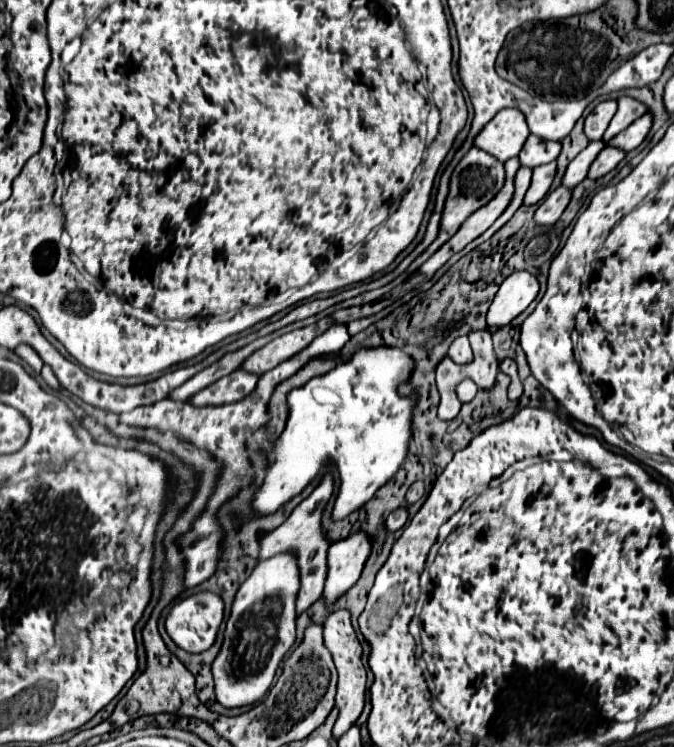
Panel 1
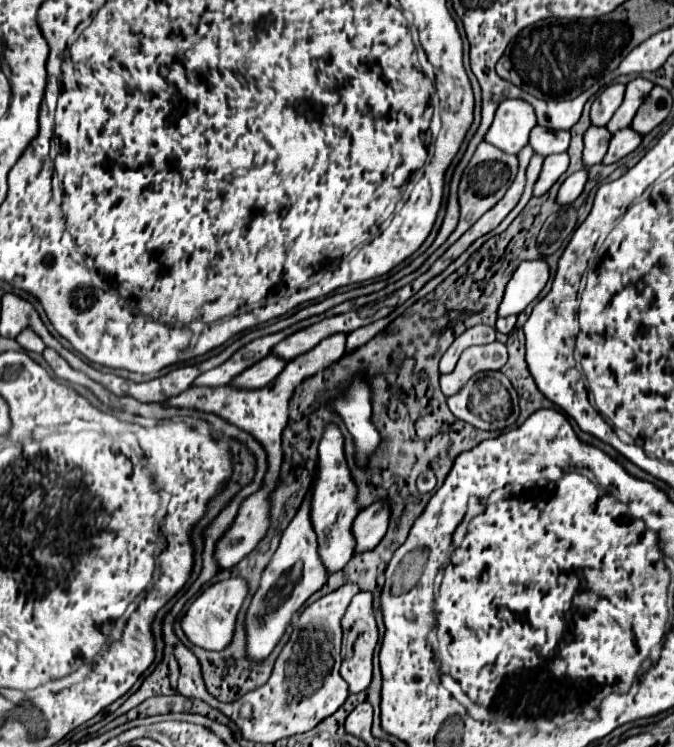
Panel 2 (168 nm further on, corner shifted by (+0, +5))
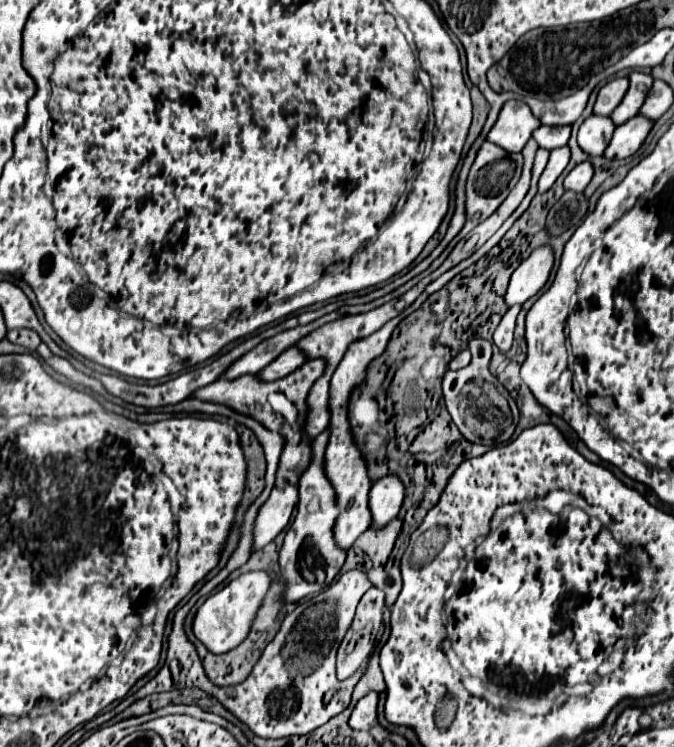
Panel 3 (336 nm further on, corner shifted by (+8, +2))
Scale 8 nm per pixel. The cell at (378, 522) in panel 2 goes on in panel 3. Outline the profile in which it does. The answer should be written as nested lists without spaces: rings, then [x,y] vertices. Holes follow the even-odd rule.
[[[395,475],[379,479],[369,493],[369,509],[371,509],[369,529],[383,529],[383,525],[387,525],[391,519],[397,517],[401,503],[403,503],[403,483]]]

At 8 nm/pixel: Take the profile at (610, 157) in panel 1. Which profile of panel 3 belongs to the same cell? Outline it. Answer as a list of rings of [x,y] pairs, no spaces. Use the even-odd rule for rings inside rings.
[[[641,115],[619,125],[613,133],[609,147],[605,149],[605,157],[607,159],[625,159],[625,157],[633,155],[643,145],[651,127],[653,127],[653,121],[647,121]]]

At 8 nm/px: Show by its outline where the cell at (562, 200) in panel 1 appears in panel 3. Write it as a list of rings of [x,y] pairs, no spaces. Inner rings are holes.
[[[583,161],[583,163],[579,163],[579,165],[565,177],[563,187],[565,187],[567,191],[583,191],[583,189],[589,185],[591,177],[593,177],[593,167],[591,167],[589,161]]]

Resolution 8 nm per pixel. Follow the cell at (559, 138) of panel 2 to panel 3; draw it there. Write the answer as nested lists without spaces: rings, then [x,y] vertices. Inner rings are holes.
[[[541,125],[539,129],[535,129],[533,139],[537,141],[537,145],[541,149],[549,149],[551,151],[551,149],[567,145],[569,135],[571,135],[571,127],[569,125],[565,125],[565,127],[547,127],[547,125]]]

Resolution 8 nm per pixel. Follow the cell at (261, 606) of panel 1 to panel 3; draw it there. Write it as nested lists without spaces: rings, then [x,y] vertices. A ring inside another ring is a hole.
[[[323,431],[317,439],[311,443],[311,463],[299,477],[299,503],[297,503],[297,515],[291,523],[283,547],[279,551],[279,567],[281,575],[285,579],[283,603],[297,603],[299,599],[319,593],[325,587],[333,583],[333,579],[339,575],[339,569],[345,563],[345,553],[339,549],[333,541],[331,527],[337,517],[337,503],[333,495],[333,487],[327,481],[323,473],[323,453],[327,445],[327,431]]]

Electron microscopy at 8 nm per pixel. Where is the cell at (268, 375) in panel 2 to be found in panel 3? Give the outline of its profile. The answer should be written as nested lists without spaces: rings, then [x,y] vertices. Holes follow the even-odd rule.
[[[291,347],[291,349],[283,351],[275,361],[271,361],[271,365],[267,365],[267,369],[261,369],[261,371],[257,373],[257,377],[259,377],[261,381],[275,381],[275,379],[279,379],[279,377],[289,375],[291,371],[295,371],[295,369],[301,367],[303,363],[305,363],[305,355],[303,355],[299,349]]]

